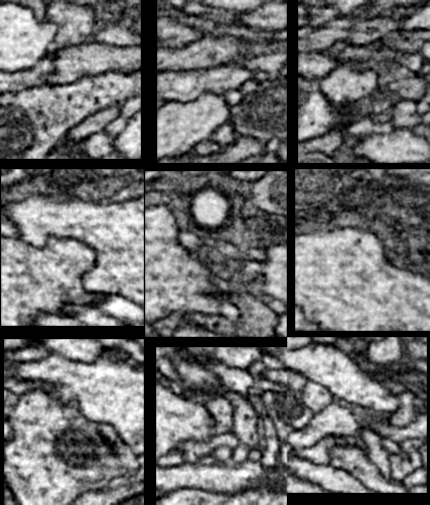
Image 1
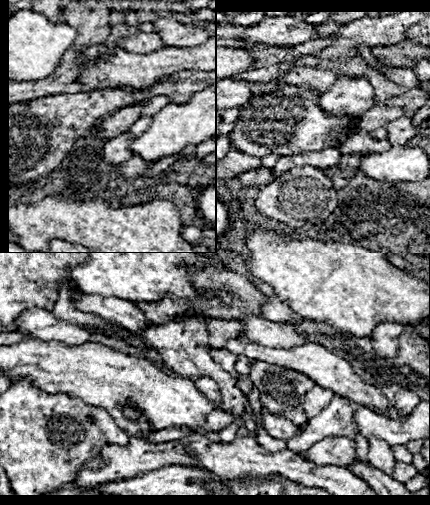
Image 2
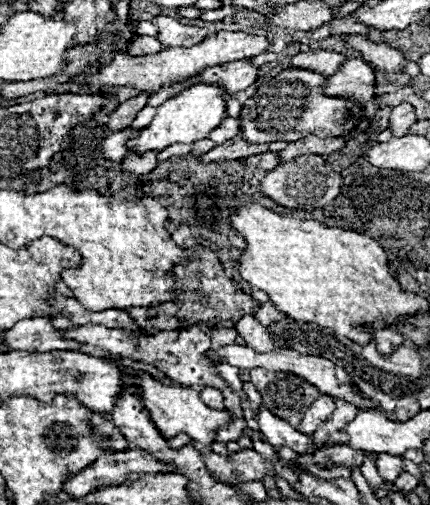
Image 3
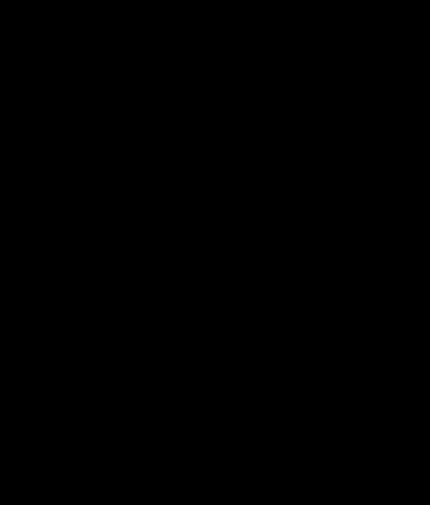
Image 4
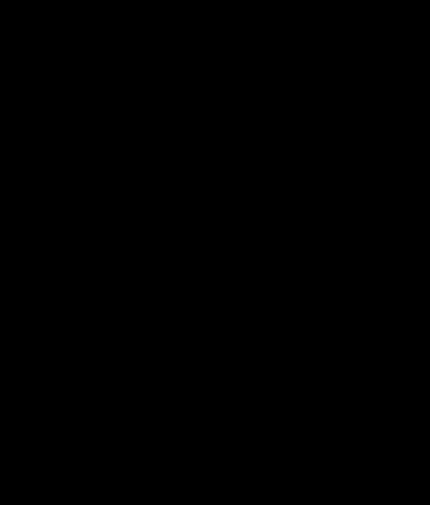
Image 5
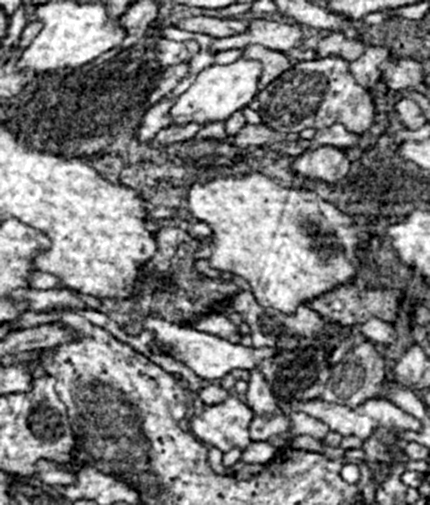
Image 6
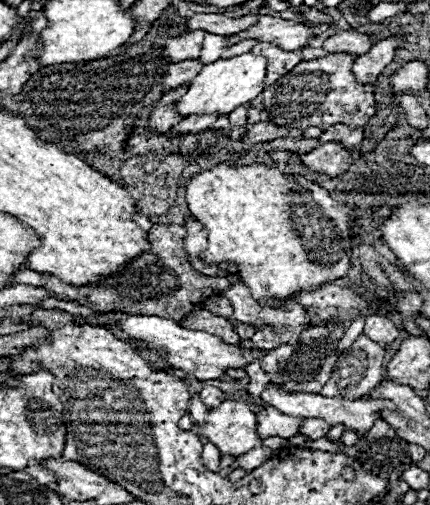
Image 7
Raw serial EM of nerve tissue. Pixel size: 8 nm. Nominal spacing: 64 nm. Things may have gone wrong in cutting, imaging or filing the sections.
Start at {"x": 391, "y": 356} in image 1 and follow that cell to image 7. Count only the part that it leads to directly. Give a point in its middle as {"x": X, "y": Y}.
{"x": 380, "y": 329}

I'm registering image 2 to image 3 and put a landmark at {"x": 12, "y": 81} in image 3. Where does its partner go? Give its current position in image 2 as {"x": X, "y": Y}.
{"x": 21, "y": 80}

